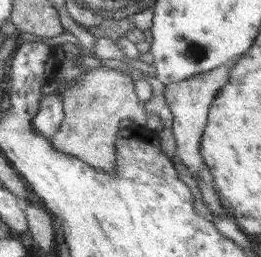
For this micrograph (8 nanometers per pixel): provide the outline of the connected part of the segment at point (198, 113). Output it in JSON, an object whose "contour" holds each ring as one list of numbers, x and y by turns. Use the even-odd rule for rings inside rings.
{"contour":[[231,65,215,67,213,70,208,70,164,86,163,96,167,108,169,108,173,116,170,129,175,139,176,155,191,174,196,186,198,186,198,183,203,179,203,174,205,174,203,172,205,166,203,166,204,163,199,154,199,140,206,126,208,107,213,102,216,92,227,82,230,67]]}

